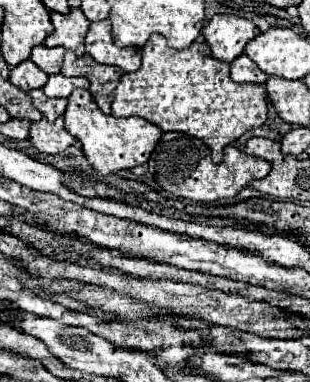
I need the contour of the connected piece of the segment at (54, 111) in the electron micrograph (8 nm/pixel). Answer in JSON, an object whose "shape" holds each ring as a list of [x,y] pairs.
{"shape":[[[30,89],[28,95],[32,97],[38,111],[50,121],[54,121],[56,117],[60,117],[66,111],[66,99],[50,99],[44,95],[42,89]]]}

